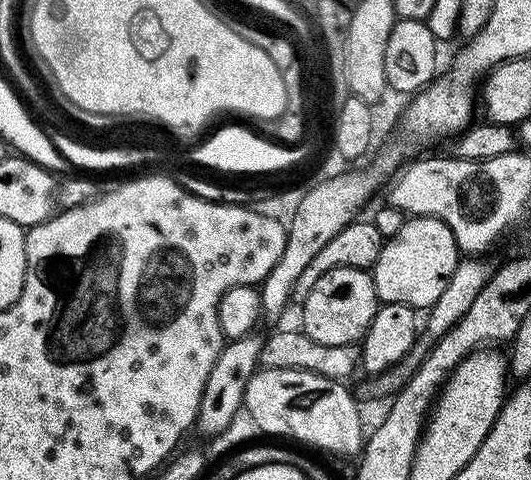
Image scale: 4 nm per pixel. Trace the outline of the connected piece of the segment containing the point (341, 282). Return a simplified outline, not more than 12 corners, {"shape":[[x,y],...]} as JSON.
{"shape":[[336,267],[301,301],[328,347],[365,337],[379,304],[367,270]]}

